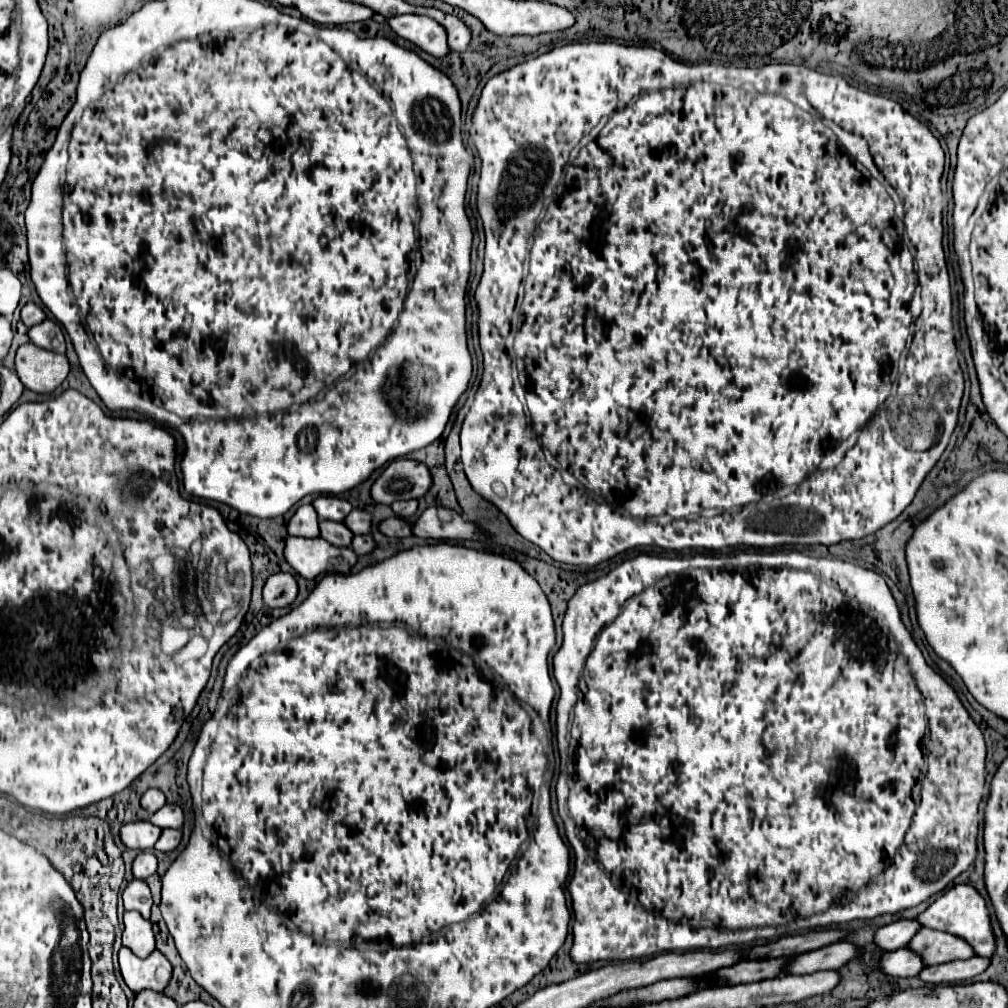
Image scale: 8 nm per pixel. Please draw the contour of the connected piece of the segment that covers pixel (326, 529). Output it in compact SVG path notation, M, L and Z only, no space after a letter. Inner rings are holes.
M321 520L319 530L321 530L321 538L325 538L333 546L349 546L351 544L353 532L343 522Z

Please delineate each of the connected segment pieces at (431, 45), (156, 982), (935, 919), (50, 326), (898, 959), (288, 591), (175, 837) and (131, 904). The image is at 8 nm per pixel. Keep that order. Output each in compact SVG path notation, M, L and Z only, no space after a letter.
M405 14L405 16L393 16L387 20L391 30L419 46L431 56L445 56L449 54L447 38L445 38L445 28L441 28L435 20L429 16L415 16L415 14Z
M123 946L119 950L119 966L125 984L133 992L139 992L141 988L163 992L171 980L171 964L159 950L153 950L147 958L137 958Z
M971 884L951 886L925 912L921 912L915 920L923 928L933 928L939 932L949 932L953 936L961 936L961 940L967 940L971 944L971 948L975 950L975 956L989 958L995 950L995 938L991 932L991 920L989 920L987 904Z
M43 320L41 324L29 328L29 338L35 346L41 346L45 350L53 350L57 354L65 354L64 331L53 320Z
M909 948L885 952L879 962L879 972L887 976L899 976L899 978L913 978L921 972L921 968L923 968L921 958Z
M279 572L267 578L263 586L263 602L269 608L289 606L297 596L297 582L291 574Z
M163 830L161 838L155 844L155 850L159 852L171 852L179 846L181 842L181 830Z
M133 880L127 884L127 888L123 890L123 904L125 904L125 910L137 910L141 912L143 918L149 918L153 900L145 880Z

